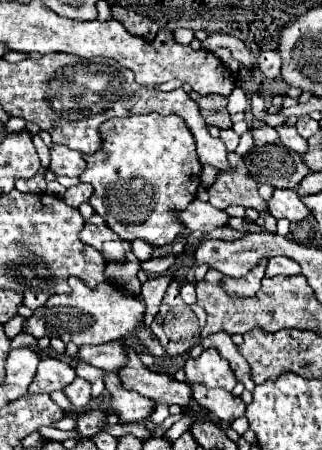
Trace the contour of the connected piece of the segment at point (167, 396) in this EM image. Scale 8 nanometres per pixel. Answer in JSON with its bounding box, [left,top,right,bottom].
[117,349,191,405]

